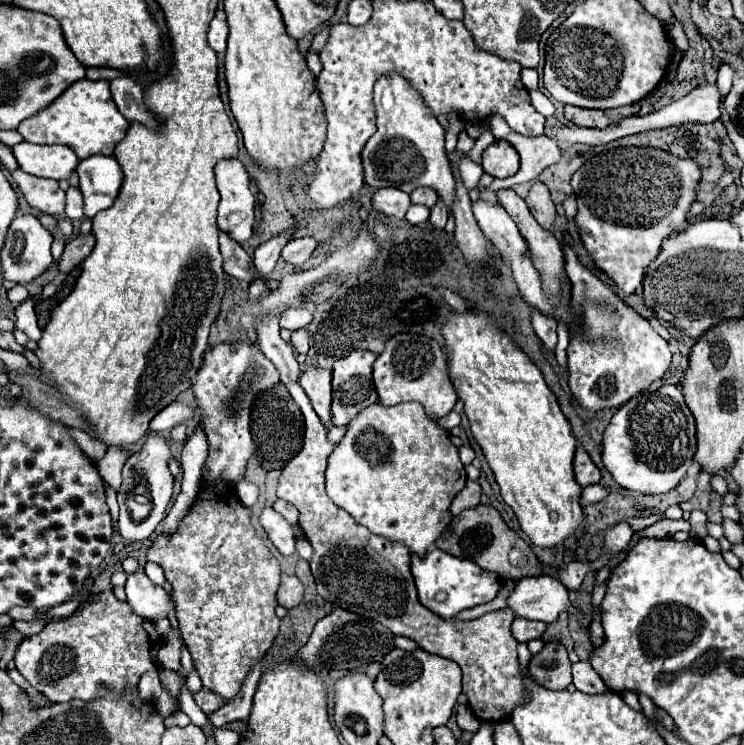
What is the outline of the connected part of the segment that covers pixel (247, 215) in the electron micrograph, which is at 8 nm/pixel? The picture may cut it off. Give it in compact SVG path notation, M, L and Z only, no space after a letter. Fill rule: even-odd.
M238 159L220 161L216 165L216 185L220 191L218 229L238 243L248 241L254 225L254 195L248 189L248 173L244 165Z

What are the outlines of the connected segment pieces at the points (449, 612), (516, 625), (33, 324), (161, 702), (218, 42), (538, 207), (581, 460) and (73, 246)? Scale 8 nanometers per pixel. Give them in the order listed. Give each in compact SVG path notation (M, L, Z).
M438 547L426 551L424 557L412 555L410 571L416 581L420 603L444 619L452 619L456 613L464 609L490 603L502 587L502 581L496 573L480 569L474 561L454 557L446 551L440 551Z
M522 617L514 619L514 623L512 623L512 635L520 643L540 639L544 629L546 629L546 625L542 621L530 621L530 619L522 619Z
M26 299L16 307L16 329L24 331L34 341L40 339L42 331L38 327L38 319L34 313L34 299Z
M164 691L164 693L160 695L160 699L156 701L156 709L158 709L158 713L160 713L162 717L168 717L168 715L174 713L174 701L172 701L172 697L168 695L168 691Z
M216 19L210 23L210 31L208 31L208 43L214 51L222 53L226 51L226 39L228 39L228 25L222 19Z
M534 183L528 197L526 197L526 205L530 209L530 213L534 215L534 219L540 223L542 229L550 231L554 227L554 203L550 199L550 191L544 183Z
M582 445L576 447L576 457L574 457L574 473L576 473L576 481L582 487L594 485L600 481L600 469L592 463L590 455L584 451Z
M78 233L78 237L72 237L66 243L62 259L58 263L58 269L64 273L70 273L76 265L80 265L90 255L92 249L94 249L94 235L92 233L88 233L88 235Z

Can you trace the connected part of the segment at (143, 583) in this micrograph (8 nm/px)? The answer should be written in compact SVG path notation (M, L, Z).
M146 573L128 575L126 599L138 615L142 615L150 621L156 621L158 615L168 615L168 611L170 611L168 593L162 587L154 585L146 577Z

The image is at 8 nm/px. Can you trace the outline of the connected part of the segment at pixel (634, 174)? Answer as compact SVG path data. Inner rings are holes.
M618 147L594 155L572 177L572 189L578 201L576 225L584 247L594 263L608 273L624 293L634 293L642 283L646 267L658 257L660 245L670 233L680 233L688 227L688 211L696 199L700 165L694 159L682 159L662 149L652 147Z

